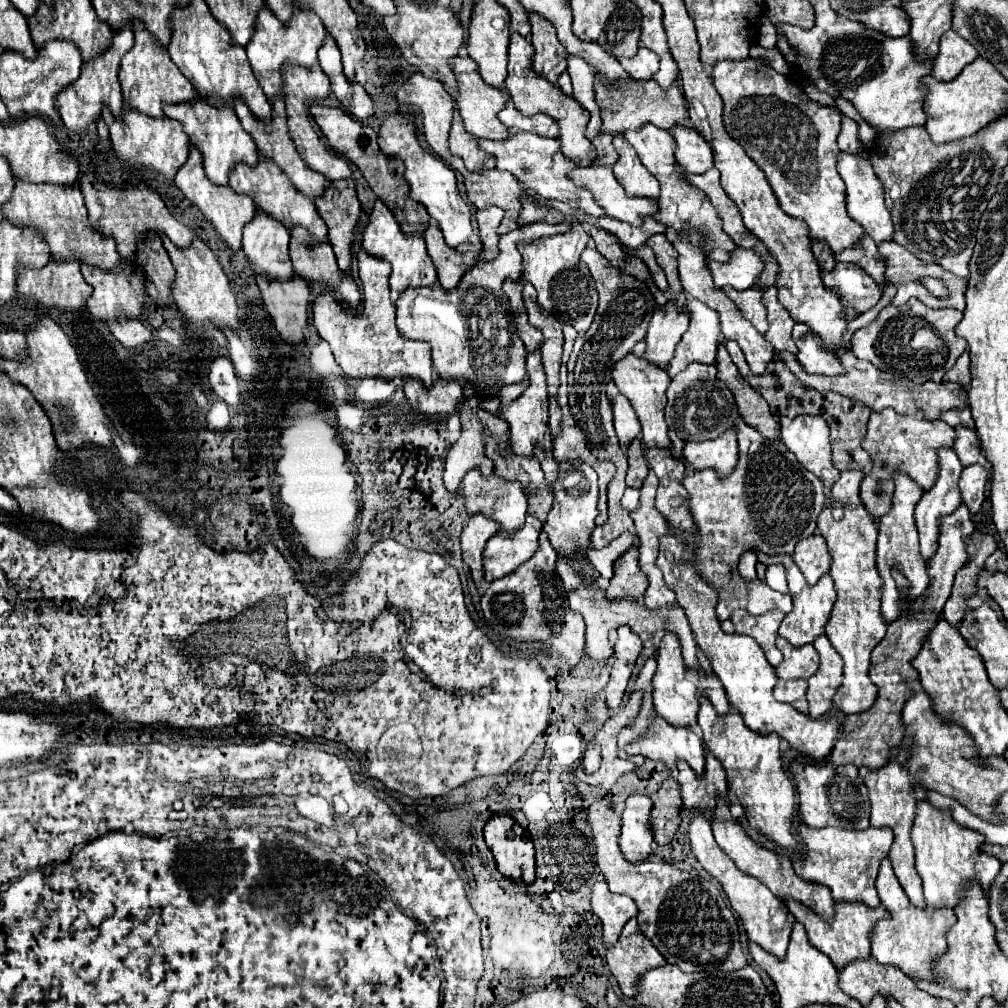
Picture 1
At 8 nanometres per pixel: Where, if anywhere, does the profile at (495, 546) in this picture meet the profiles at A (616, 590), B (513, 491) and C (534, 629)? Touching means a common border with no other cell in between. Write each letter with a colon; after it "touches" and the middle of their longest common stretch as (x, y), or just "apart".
A: apart
B: touches (516, 530)
C: touches (521, 563)

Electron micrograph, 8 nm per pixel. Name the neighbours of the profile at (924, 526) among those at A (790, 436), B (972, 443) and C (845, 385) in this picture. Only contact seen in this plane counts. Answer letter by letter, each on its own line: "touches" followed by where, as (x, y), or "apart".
A: apart
B: touches (958, 457)
C: apart

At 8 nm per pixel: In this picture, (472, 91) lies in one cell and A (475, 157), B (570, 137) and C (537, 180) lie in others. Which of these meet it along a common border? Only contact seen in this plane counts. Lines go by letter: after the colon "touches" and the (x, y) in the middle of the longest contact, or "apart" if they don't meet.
A: touches (463, 124)
B: touches (508, 93)
C: touches (495, 139)

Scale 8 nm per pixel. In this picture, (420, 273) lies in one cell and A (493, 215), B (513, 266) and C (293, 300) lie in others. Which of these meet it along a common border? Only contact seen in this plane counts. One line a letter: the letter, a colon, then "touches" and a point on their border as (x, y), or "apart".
A: apart
B: touches (417, 287)
C: apart

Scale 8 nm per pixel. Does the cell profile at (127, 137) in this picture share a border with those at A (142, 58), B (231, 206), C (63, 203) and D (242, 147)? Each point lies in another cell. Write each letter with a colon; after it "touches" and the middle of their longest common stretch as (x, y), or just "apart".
A: touches (143, 113)
B: touches (183, 163)
C: apart
D: touches (181, 124)

